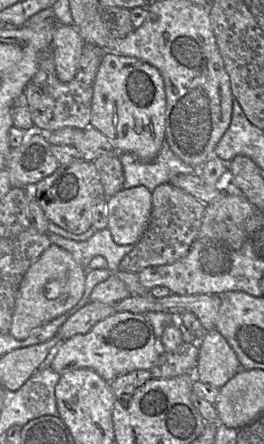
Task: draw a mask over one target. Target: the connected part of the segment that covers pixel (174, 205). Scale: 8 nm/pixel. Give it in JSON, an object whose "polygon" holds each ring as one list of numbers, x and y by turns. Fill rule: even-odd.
{"polygon":[[164,183,152,191,152,209,148,226,132,250,122,259,119,271,139,273,145,268,172,264,190,250,199,233,206,205,191,194]]}

